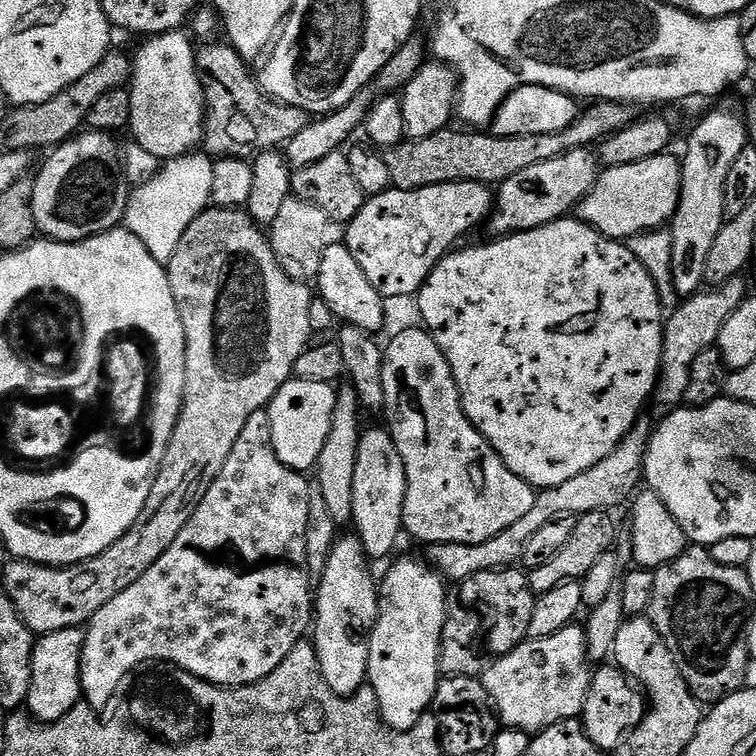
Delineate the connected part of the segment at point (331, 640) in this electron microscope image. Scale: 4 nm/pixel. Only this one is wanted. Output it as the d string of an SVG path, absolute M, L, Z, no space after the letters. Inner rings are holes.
M344 536L332 548L324 569L320 572L320 584L314 588L314 643L318 662L322 670L322 678L326 678L326 686L339 696L352 696L358 689L365 687L368 679L368 640L380 616L380 593L377 577L372 577L368 569L369 557L364 554L364 547L359 536Z

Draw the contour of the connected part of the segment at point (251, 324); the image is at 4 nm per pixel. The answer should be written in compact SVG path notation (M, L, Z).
M209 206L202 214L198 214L198 218L194 218L194 222L190 222L190 226L186 226L186 234L182 234L182 242L178 242L178 250L174 250L174 258L168 260L166 267L170 290L174 294L174 302L178 306L178 314L182 318L182 326L186 334L186 386L184 387L184 404L180 407L180 417L174 426L174 434L170 438L168 449L160 463L160 469L157 470L156 477L152 479L150 498L146 498L146 506L142 506L142 514L138 514L134 526L130 526L130 530L126 530L126 534L122 534L122 538L118 538L118 542L114 542L114 546L110 546L94 558L83 560L80 564L67 566L31 564L29 560L9 559L9 564L4 568L2 590L16 607L16 613L22 618L24 625L37 637L50 634L54 630L66 630L87 625L88 621L94 618L94 614L98 614L98 610L102 610L102 606L106 606L106 602L112 601L117 594L122 594L122 590L126 590L126 586L134 586L134 582L138 582L138 578L142 578L142 574L146 574L146 570L150 570L150 566L154 566L154 562L158 562L158 558L162 558L162 554L166 554L166 550L170 550L170 546L174 546L174 538L178 538L178 534L182 534L182 526L186 526L186 522L190 522L194 510L198 510L202 498L206 498L206 490L210 490L214 478L218 478L222 466L226 466L226 458L230 458L230 450L234 450L234 442L238 442L250 414L265 411L269 402L274 398L274 394L278 394L278 390L287 380L293 379L298 358L310 346L311 340L308 339L313 339L314 333L310 326L310 306L314 299L313 289L307 283L292 280L284 272L276 260L275 252L269 243L269 237L261 225L248 215L247 211L239 208Z

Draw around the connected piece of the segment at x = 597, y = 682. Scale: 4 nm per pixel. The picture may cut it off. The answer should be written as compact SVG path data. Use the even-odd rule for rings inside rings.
M600 666L593 671L584 703L582 723L590 742L594 742L594 746L598 746L601 753L608 754L615 753L630 733L644 721L646 697L636 681L621 668L604 667L608 666Z

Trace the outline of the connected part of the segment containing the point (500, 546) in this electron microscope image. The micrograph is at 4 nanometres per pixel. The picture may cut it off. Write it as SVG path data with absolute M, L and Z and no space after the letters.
M640 430L633 431L615 448L607 458L598 462L590 470L583 472L578 478L564 482L557 488L543 489L537 495L534 506L530 506L526 518L518 518L514 526L506 526L502 534L490 538L481 544L433 544L427 549L427 563L439 572L448 582L459 582L474 574L483 572L499 572L520 564L522 550L526 550L526 542L546 526L546 522L557 520L559 516L579 518L591 512L608 512L612 508L620 508L629 503L637 495L644 475L644 457L646 455L646 436Z

